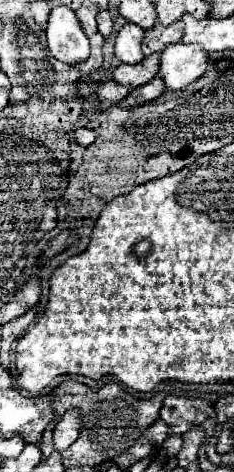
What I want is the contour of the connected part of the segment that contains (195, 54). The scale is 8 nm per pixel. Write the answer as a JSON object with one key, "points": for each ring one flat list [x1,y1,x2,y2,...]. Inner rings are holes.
{"points":[[172,44,166,46,160,62,160,74,170,90,182,90,196,82,208,70,210,54,198,44]]}

